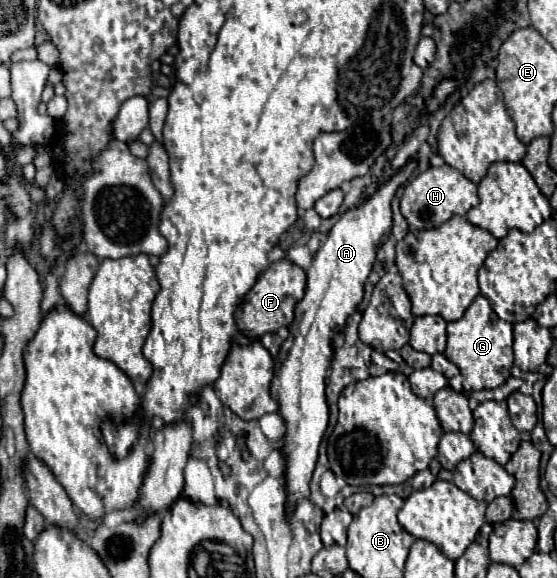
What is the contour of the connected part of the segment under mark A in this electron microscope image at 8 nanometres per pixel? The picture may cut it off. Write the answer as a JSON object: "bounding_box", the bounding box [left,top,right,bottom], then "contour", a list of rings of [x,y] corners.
{"bounding_box":[272,160,416,510],"contour":[[[410,160],[386,184],[382,184],[380,190],[372,194],[372,198],[350,208],[332,226],[326,242],[320,246],[312,266],[306,272],[306,294],[294,308],[290,336],[280,348],[272,380],[272,396],[280,402],[278,414],[282,414],[288,428],[284,438],[286,480],[292,498],[292,506],[288,506],[288,510],[294,510],[298,498],[310,494],[308,484],[318,460],[318,446],[328,426],[328,404],[324,398],[324,380],[332,358],[332,346],[328,346],[328,338],[332,338],[332,330],[336,330],[336,326],[346,324],[348,316],[362,302],[364,282],[376,260],[376,250],[388,240],[392,230],[390,200],[394,198],[398,186],[410,178],[414,168],[416,162]]]}

